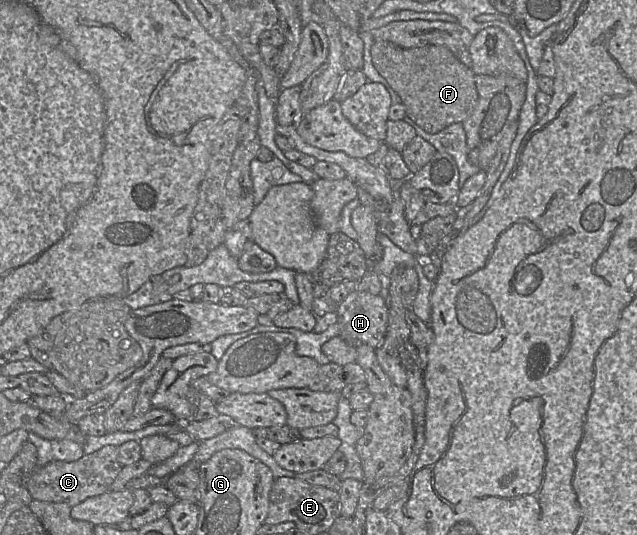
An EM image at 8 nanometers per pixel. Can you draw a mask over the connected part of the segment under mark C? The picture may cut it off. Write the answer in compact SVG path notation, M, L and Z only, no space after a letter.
M27 441L20 450L23 485L27 479L27 490L33 500L66 503L70 507L76 506L87 498L109 491L111 484L122 469L118 462L118 453L118 446L108 445L84 455L77 461L54 461L37 468L37 449Z

